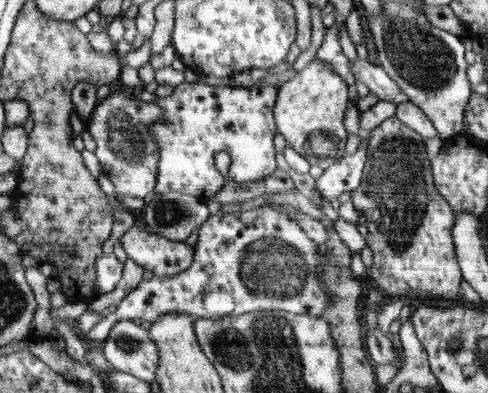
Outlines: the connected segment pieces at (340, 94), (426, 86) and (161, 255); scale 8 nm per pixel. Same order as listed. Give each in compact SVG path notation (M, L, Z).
M314 59L304 70L284 83L279 90L275 104L275 121L288 146L304 156L311 165L323 168L346 155L345 145L349 132L345 129L344 112L350 102L348 84L339 76L330 64Z
M386 2L381 6L381 12L379 16L368 16L368 13L365 13L367 19L367 26L373 35L374 41L376 41L376 50L378 51L378 60L381 62L381 68L390 76L390 79L408 96L409 101L413 102L418 108L421 108L424 111L424 114L430 119L430 122L434 125L438 132L438 137L442 140L450 140L452 137L455 137L457 134L464 132L464 114L465 108L468 104L468 98L470 98L470 92L472 92L472 86L469 78L466 78L466 60L464 60L464 46L460 42L458 36L446 32L446 30L440 30L440 28L434 28L432 24L428 21L425 14L417 12L416 7L409 6L408 4L401 4L400 2Z
M135 225L122 235L120 241L128 258L156 277L173 278L194 264L195 250L184 241L148 234Z

